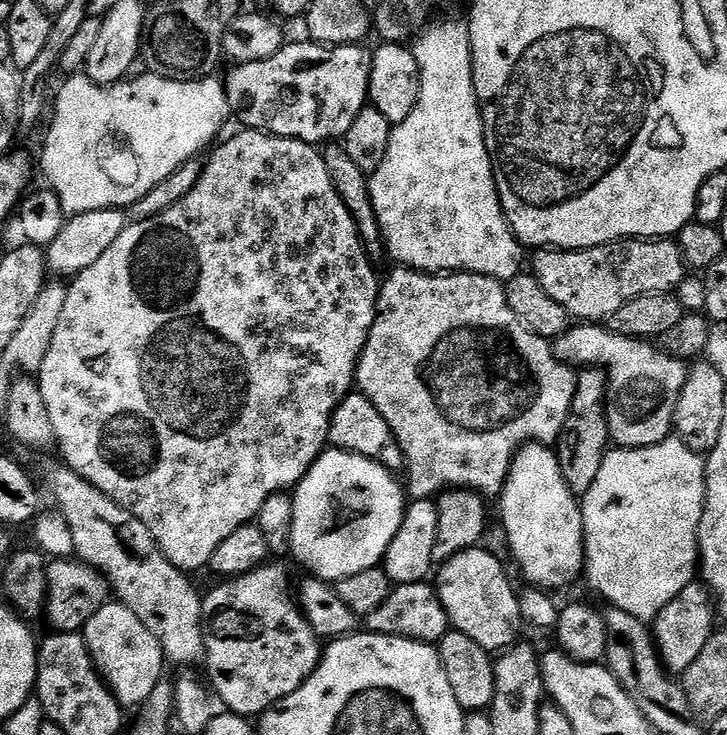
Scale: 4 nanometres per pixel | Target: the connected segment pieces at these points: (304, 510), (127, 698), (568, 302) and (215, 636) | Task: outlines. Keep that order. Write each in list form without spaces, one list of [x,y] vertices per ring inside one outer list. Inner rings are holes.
[[[339,450],[323,452],[294,489],[291,559],[296,559],[305,568],[305,573],[329,582],[350,578],[350,574],[362,574],[362,570],[377,567],[394,542],[404,517],[406,492],[396,480],[399,479],[387,468],[365,456]]]
[[[109,602],[94,614],[94,618],[90,618],[90,622],[86,622],[82,635],[100,676],[121,708],[139,709],[147,704],[150,694],[154,694],[154,686],[165,679],[166,661],[158,638],[146,630],[142,618],[138,618],[130,606]]]
[[[625,238],[597,248],[540,250],[533,256],[531,275],[576,322],[607,322],[634,298],[675,293],[686,275],[680,245],[672,238]]]
[[[268,562],[254,569],[252,572],[247,572],[245,576],[225,579],[223,582],[220,582],[217,588],[210,589],[208,596],[206,592],[202,600],[204,606],[204,654],[206,665],[208,664],[208,676],[206,675],[206,680],[210,685],[211,691],[218,697],[219,703],[221,700],[224,703],[223,707],[229,712],[236,713],[237,716],[247,716],[249,718],[263,716],[265,712],[275,708],[287,696],[294,694],[294,690],[302,687],[310,678],[310,674],[314,674],[314,670],[320,665],[322,641],[317,636],[316,631],[310,626],[310,622],[306,622],[306,618],[300,612],[300,605],[294,599],[294,584],[288,581],[288,572],[280,564],[283,563]]]

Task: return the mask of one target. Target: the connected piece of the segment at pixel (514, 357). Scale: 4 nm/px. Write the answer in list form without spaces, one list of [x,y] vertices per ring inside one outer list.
[[[403,266],[393,269],[388,277],[383,277],[380,285],[380,297],[376,299],[376,321],[356,367],[355,387],[370,402],[374,402],[374,410],[382,414],[386,426],[390,426],[394,438],[400,444],[409,480],[406,492],[412,500],[436,498],[449,490],[478,492],[485,498],[499,497],[511,473],[513,459],[524,445],[534,443],[552,446],[559,441],[574,402],[577,373],[569,365],[560,363],[556,349],[549,341],[535,336],[525,324],[518,322],[518,314],[514,314],[514,310],[510,310],[510,302],[506,302],[505,285],[501,281],[473,272],[429,274]]]

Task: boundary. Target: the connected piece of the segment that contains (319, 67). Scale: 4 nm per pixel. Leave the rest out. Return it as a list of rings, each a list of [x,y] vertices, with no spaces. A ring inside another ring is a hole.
[[[315,42],[308,44],[285,43],[284,47],[265,60],[237,64],[231,70],[228,80],[223,81],[228,95],[228,107],[241,120],[245,129],[253,132],[267,132],[270,136],[285,136],[301,140],[313,146],[324,146],[329,142],[343,141],[346,130],[354,118],[369,103],[370,70],[372,52],[359,44],[338,44],[332,47]]]

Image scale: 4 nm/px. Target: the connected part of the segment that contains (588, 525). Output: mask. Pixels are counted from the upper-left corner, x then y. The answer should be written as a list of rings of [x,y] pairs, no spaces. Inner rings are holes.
[[[669,438],[663,440],[661,444],[655,444],[649,448],[616,448],[609,451],[604,457],[602,466],[598,470],[598,478],[594,478],[594,486],[590,486],[588,492],[583,493],[582,496],[582,511],[584,514],[584,570],[583,575],[588,576],[588,584],[605,600],[605,605],[617,608],[618,610],[626,610],[626,614],[630,614],[634,618],[643,620],[645,622],[655,621],[656,616],[662,611],[666,610],[666,606],[670,606],[670,602],[674,602],[674,598],[678,598],[678,594],[682,594],[682,590],[686,590],[688,584],[693,583],[698,576],[698,561],[700,559],[700,523],[702,522],[702,514],[704,513],[704,499],[706,498],[706,460],[701,453],[690,450],[678,438]]]

